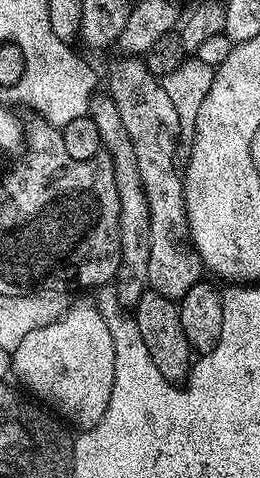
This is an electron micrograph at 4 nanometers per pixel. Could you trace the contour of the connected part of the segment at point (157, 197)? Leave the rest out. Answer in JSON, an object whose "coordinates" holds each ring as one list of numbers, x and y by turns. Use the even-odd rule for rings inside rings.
{"coordinates":[[125,55,121,59,109,77,107,92,115,107,119,107,119,117,127,127,141,186,147,195,149,289,164,297,179,299,203,279,201,257,193,246,185,214,185,183,179,165,177,169,177,132,183,125,183,119,178,115,175,103,171,103,171,95,167,95,164,84,145,66,140,56]]}

